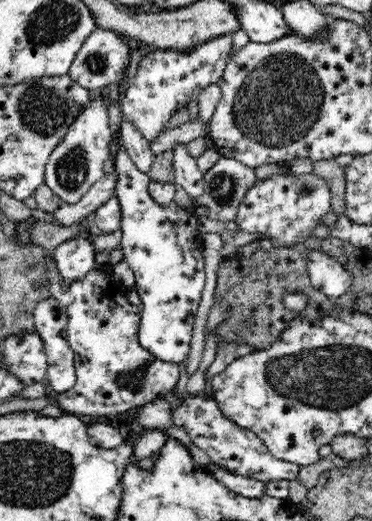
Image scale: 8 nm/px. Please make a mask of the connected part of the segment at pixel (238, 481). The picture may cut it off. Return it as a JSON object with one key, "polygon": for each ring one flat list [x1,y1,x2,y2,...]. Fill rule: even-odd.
{"polygon":[[213,462,207,464,204,470,204,476,218,479,227,486,227,489,238,493,239,496,261,498,266,495,265,482,231,473]]}

